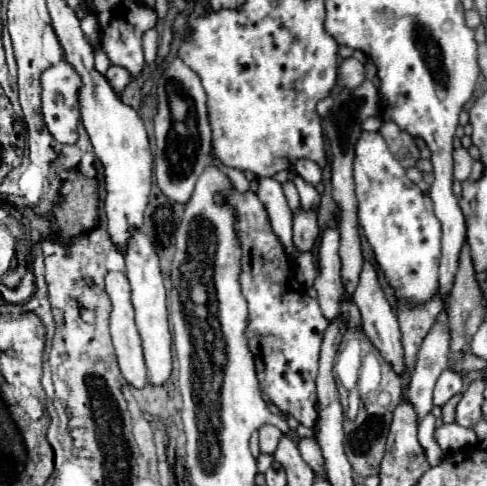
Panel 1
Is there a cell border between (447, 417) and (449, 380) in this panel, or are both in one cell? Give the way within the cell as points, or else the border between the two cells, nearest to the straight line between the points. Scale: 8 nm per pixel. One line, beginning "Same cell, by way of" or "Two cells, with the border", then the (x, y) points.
Two cells, with the border (442, 407), (452, 397), (454, 397), (454, 395), (462, 393)

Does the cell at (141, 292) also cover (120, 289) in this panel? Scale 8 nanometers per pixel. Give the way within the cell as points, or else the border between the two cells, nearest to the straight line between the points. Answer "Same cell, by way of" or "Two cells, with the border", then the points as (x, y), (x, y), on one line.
Two cells, with the border (125, 273), (131, 285), (131, 302), (132, 305), (134, 305), (136, 325), (138, 326), (138, 331), (141, 337), (147, 372)

